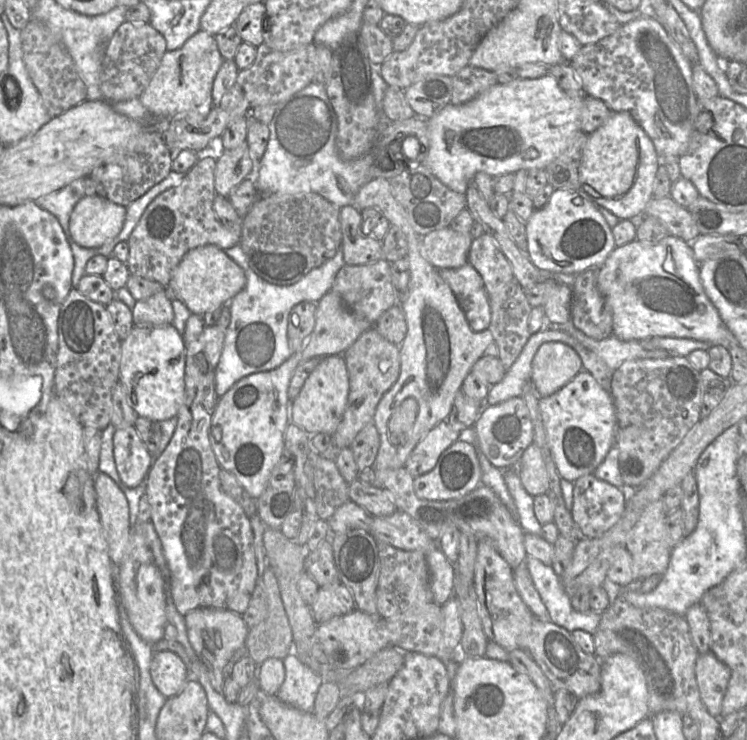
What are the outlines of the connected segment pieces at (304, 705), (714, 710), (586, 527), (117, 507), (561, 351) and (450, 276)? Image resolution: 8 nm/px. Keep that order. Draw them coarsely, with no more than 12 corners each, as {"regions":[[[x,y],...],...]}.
{"regions":[[[294,652],[283,659],[280,701],[311,713],[322,677]],[[712,652],[699,654],[696,680],[703,704],[721,718],[731,670]],[[593,473],[573,483],[574,521],[601,536],[624,512],[623,490]],[[103,472],[95,475],[96,507],[118,566],[130,538],[128,500]],[[543,343],[531,382],[549,396],[581,370],[569,345]],[[470,263],[438,270],[471,330],[481,332],[491,309],[481,275]]]}

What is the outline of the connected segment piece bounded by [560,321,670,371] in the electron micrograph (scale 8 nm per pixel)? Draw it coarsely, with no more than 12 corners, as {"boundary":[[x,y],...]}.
{"boundary":[[571,321],[560,325],[612,371],[624,361],[664,359],[666,350],[645,350],[639,341],[613,334],[596,340]]}

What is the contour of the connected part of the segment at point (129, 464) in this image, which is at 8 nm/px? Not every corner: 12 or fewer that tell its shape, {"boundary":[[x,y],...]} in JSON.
{"boundary":[[135,426],[113,437],[119,477],[139,486],[154,462]]}

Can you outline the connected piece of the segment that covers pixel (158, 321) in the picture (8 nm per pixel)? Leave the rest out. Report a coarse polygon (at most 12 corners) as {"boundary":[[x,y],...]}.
{"boundary":[[166,289],[136,301],[134,326],[172,324]]}

